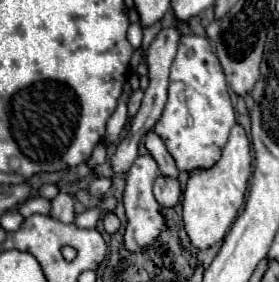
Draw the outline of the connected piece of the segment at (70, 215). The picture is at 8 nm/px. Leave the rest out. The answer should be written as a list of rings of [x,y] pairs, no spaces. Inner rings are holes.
[[[60,192],[54,200],[52,200],[52,210],[50,216],[64,222],[64,224],[72,224],[76,218],[76,210],[74,210],[74,200],[70,194]]]

